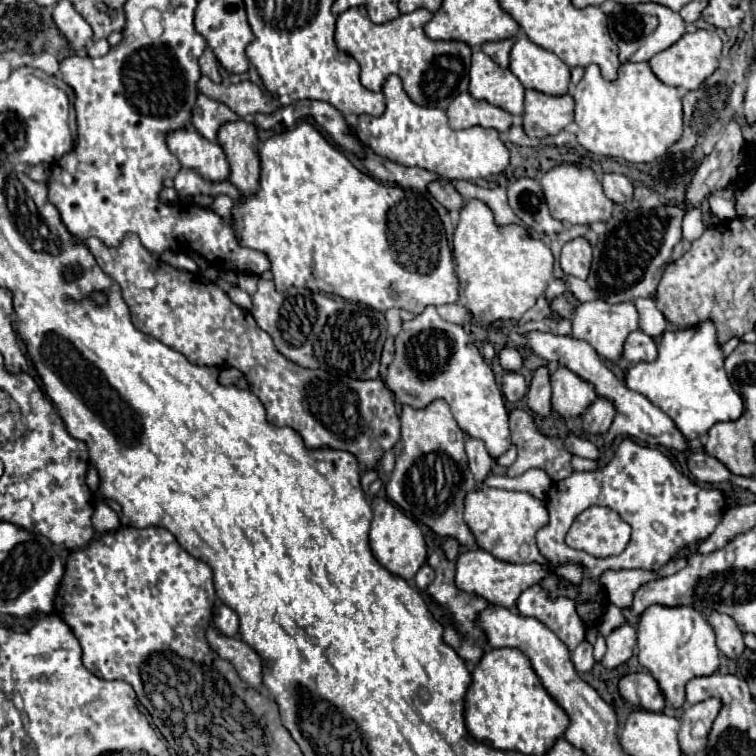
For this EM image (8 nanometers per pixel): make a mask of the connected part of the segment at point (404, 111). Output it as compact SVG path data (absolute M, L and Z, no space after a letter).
M390 75L382 89L386 97L386 111L382 117L360 115L356 125L358 139L368 145L376 155L390 159L406 167L422 167L438 173L444 179L484 179L488 175L498 175L508 167L510 153L500 141L498 131L486 127L470 127L454 131L448 125L448 117L442 109L420 107L410 101L402 89L398 75Z

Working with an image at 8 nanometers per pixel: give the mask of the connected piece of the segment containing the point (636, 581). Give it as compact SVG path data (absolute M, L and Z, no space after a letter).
M624 569L624 571L606 571L600 577L600 583L608 591L610 603L614 603L618 609L630 609L630 603L634 599L634 591L642 587L648 581L654 581L654 571L644 569Z

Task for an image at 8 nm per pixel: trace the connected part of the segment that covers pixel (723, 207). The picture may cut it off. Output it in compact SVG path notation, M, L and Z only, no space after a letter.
M718 195L710 197L710 211L718 219L734 219L736 217L736 201L734 199L724 199Z

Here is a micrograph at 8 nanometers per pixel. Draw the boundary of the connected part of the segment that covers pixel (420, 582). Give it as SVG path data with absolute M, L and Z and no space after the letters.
M426 563L426 565L422 565L420 567L420 571L416 573L416 579L414 579L414 583L416 583L416 587L420 589L420 591L424 591L428 585L430 585L430 581L434 579L434 569Z

